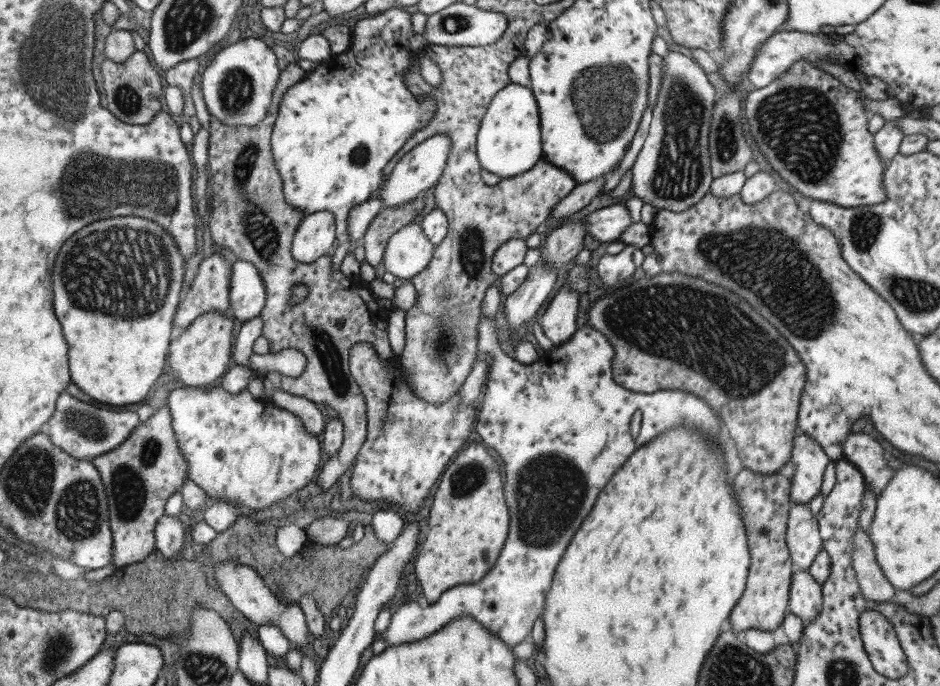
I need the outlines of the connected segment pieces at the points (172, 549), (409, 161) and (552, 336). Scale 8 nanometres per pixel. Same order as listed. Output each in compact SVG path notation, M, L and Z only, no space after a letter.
M162 514L154 528L155 550L160 550L164 558L180 556L185 540L189 540L189 531L183 528L178 516Z
M440 133L426 139L423 143L414 146L404 154L394 166L394 171L384 179L380 192L375 195L378 200L382 200L385 208L398 208L402 204L408 204L417 196L424 194L433 183L439 181L444 173L446 160L450 156L450 148L452 148L452 139L446 133Z
M568 282L548 300L546 310L540 318L540 325L554 346L566 342L577 331L576 317L579 301L580 294L572 292Z

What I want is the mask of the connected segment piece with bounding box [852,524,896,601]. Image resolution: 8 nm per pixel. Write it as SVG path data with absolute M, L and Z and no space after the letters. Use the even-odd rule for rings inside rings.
M860 524L856 528L856 534L852 537L854 537L852 564L864 597L874 601L894 600L896 589L884 576L876 561L874 545L870 541L869 535L860 528Z

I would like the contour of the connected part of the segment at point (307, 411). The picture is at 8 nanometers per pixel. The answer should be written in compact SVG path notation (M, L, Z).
M276 390L276 392L272 392L271 402L284 410L288 410L288 412L292 412L296 418L300 418L312 436L319 437L320 432L324 430L324 416L316 407L315 401Z

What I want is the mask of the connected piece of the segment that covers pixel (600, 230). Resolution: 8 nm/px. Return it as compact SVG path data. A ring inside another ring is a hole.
M623 202L596 210L585 218L587 218L586 231L589 232L588 235L601 243L617 241L632 224L630 210Z

